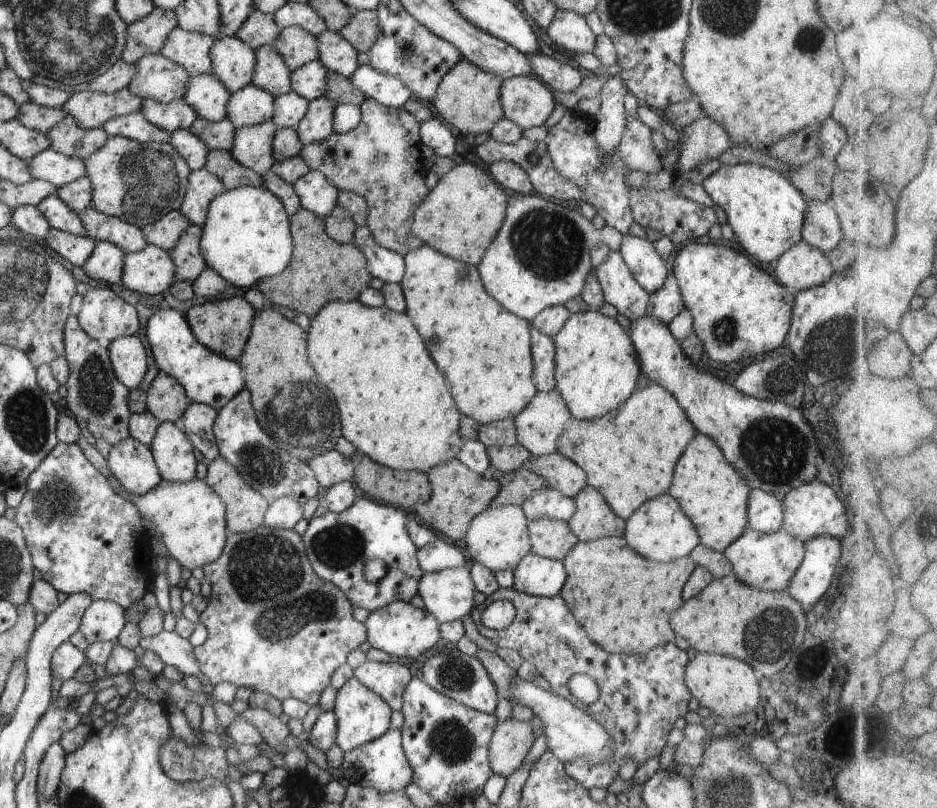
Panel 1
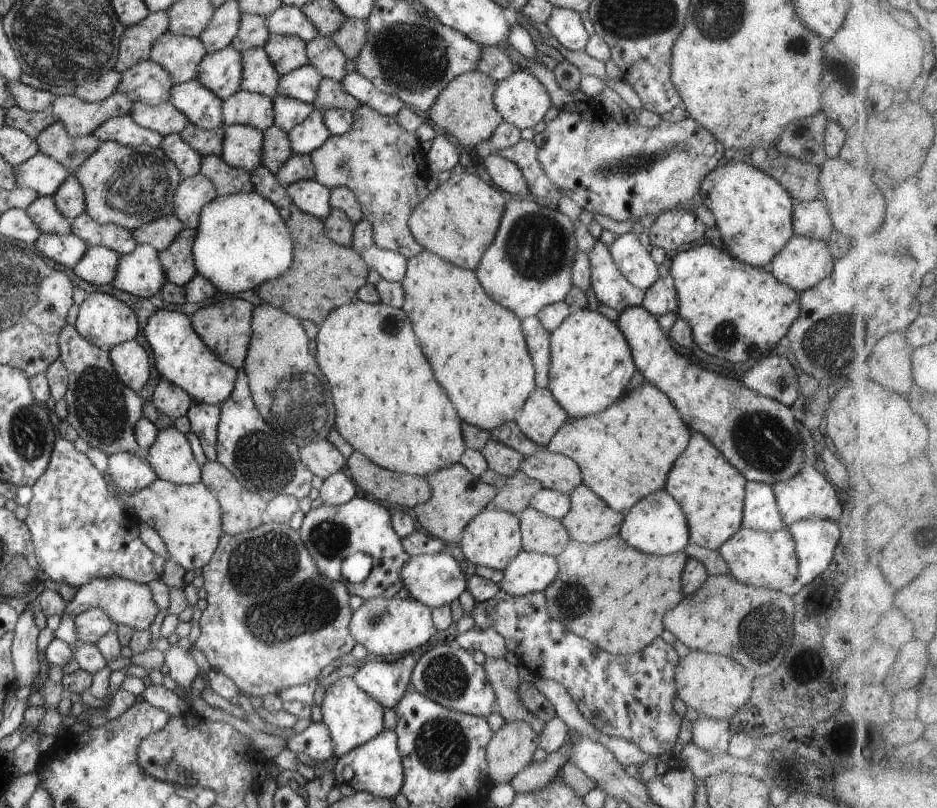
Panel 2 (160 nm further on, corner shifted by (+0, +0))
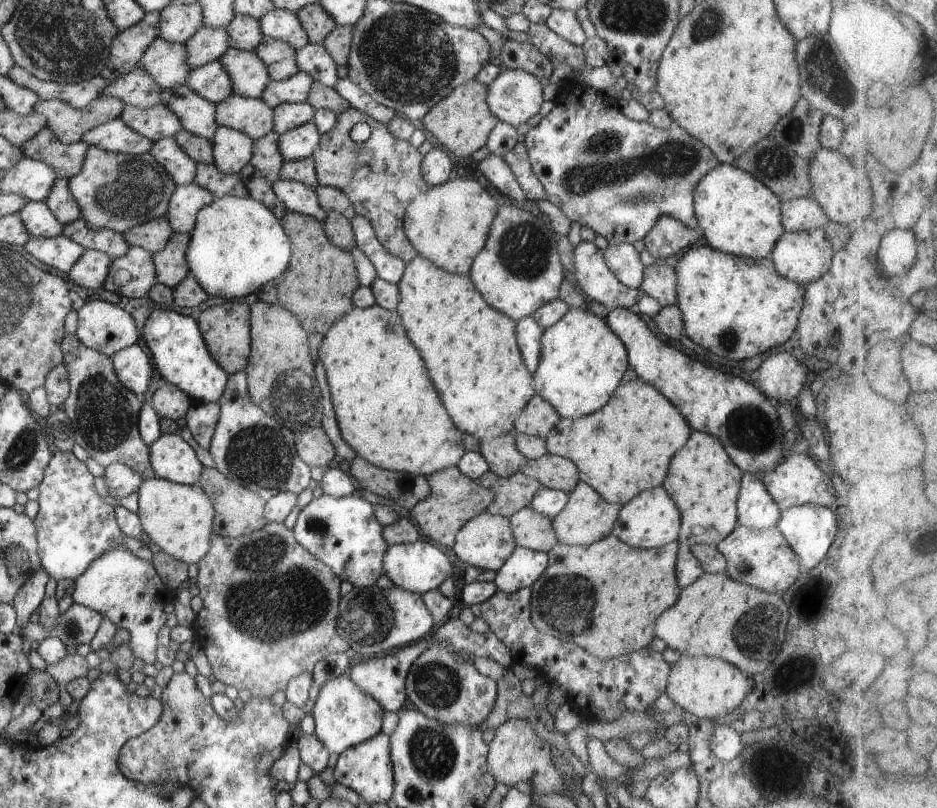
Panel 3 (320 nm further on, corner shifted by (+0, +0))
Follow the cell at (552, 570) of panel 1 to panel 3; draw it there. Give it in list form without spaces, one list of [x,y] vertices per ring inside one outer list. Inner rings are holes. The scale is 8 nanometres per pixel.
[[[517,546],[508,560],[495,572],[493,583],[502,592],[516,592],[532,586],[543,575],[548,563],[548,553]]]

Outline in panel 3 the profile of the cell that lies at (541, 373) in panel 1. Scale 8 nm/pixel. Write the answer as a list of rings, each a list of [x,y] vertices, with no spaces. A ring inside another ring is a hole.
[[[531,316],[516,323],[515,333],[518,348],[526,368],[533,373],[538,366],[541,353],[541,336],[544,329]]]

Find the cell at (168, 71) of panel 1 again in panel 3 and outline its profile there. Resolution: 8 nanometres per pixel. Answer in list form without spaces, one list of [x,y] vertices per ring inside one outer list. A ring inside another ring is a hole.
[[[136,66],[129,74],[124,74],[112,81],[112,84],[104,88],[103,96],[110,96],[120,98],[126,105],[138,106],[138,108],[150,108],[156,106],[161,102],[160,93],[162,92],[161,86],[158,86],[150,74],[146,70],[142,70],[140,66]]]

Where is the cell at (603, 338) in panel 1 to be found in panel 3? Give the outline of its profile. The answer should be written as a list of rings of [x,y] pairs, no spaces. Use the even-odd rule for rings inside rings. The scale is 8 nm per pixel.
[[[571,308],[541,336],[540,360],[531,387],[565,419],[577,419],[602,408],[628,370],[627,350],[606,321],[587,308]]]

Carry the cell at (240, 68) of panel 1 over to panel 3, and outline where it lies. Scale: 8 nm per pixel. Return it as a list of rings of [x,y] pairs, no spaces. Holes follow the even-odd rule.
[[[219,60],[190,71],[185,84],[215,105],[233,94],[230,77]]]

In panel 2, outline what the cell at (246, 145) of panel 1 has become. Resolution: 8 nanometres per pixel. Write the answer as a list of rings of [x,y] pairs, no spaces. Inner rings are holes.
[[[224,125],[220,158],[235,169],[249,173],[261,164],[263,132],[246,125]]]

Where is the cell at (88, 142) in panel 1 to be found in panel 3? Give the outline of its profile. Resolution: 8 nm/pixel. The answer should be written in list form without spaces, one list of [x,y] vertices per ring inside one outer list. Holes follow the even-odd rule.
[[[46,126],[21,148],[24,150],[24,157],[40,160],[50,168],[54,168],[58,179],[70,180],[82,170],[86,150],[90,146],[81,141],[75,144],[63,144]]]

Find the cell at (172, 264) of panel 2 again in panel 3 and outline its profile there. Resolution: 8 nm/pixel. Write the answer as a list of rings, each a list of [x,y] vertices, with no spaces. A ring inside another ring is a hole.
[[[173,232],[160,252],[153,254],[156,283],[173,289],[189,275],[186,264],[186,249],[190,233]]]

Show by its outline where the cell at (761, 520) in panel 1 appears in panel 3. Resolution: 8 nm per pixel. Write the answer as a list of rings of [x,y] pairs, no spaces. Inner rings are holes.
[[[743,473],[737,498],[738,525],[748,529],[774,527],[781,517],[781,510],[759,477]]]

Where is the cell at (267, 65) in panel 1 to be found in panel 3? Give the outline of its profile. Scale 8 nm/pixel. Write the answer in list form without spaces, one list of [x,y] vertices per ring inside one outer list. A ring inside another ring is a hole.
[[[229,48],[219,61],[230,77],[234,95],[260,99],[271,78],[263,60],[254,51]]]

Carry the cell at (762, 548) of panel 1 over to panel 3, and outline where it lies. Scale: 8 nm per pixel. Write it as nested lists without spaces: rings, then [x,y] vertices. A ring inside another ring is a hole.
[[[736,525],[728,536],[721,540],[716,548],[726,559],[725,574],[732,580],[769,592],[790,592],[794,582],[802,574],[799,556],[790,548],[782,533],[774,527],[767,529],[748,529]]]

